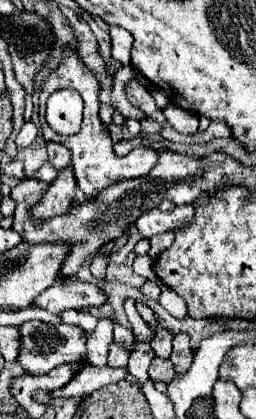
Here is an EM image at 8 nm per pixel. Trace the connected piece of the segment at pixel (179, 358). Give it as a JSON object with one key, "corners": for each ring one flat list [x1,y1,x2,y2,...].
{"corners":[[179,332,173,338,173,354,171,354,171,362,175,366,177,376,187,372,187,368,191,368,191,360,193,360,193,352,189,348,189,334]]}

